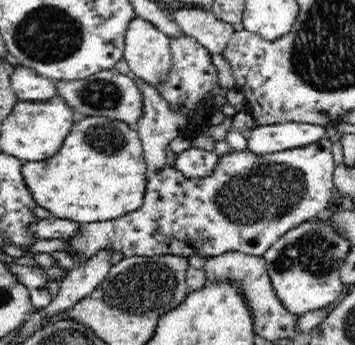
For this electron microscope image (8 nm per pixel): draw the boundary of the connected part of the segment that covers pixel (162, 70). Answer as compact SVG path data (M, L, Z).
M134 16L125 34L123 58L130 67L131 76L140 78L146 85L158 89L167 80L172 69L170 38L156 30L147 20Z

